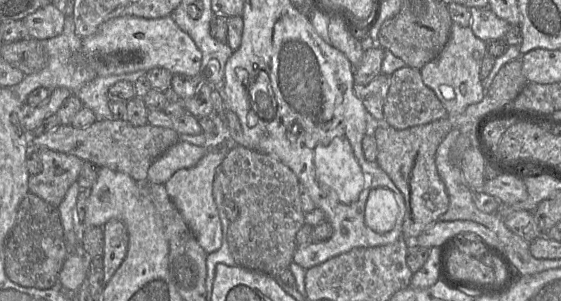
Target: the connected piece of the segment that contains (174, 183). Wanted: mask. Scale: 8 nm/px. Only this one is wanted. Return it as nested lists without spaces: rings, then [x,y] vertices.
[[[226,141],[220,149],[208,149],[194,167],[178,170],[165,183],[170,199],[174,202],[199,245],[207,254],[217,251],[222,243],[222,227],[212,188],[215,174],[221,170],[221,163],[226,155],[226,152],[223,151],[228,151],[232,145],[234,144]]]

